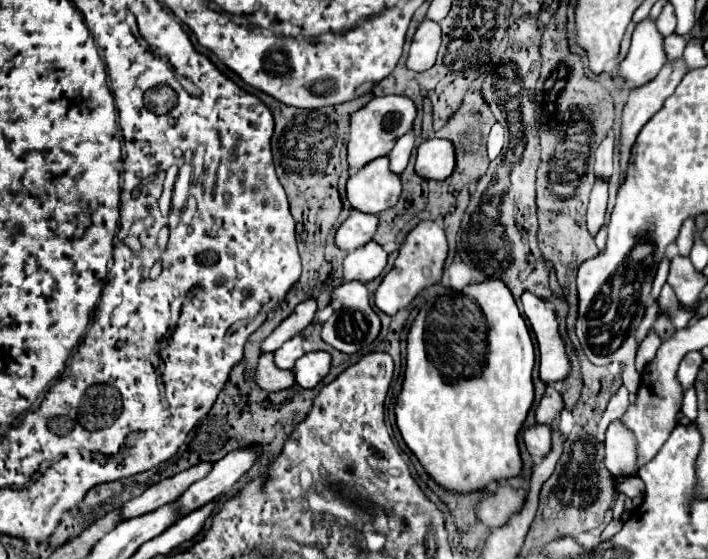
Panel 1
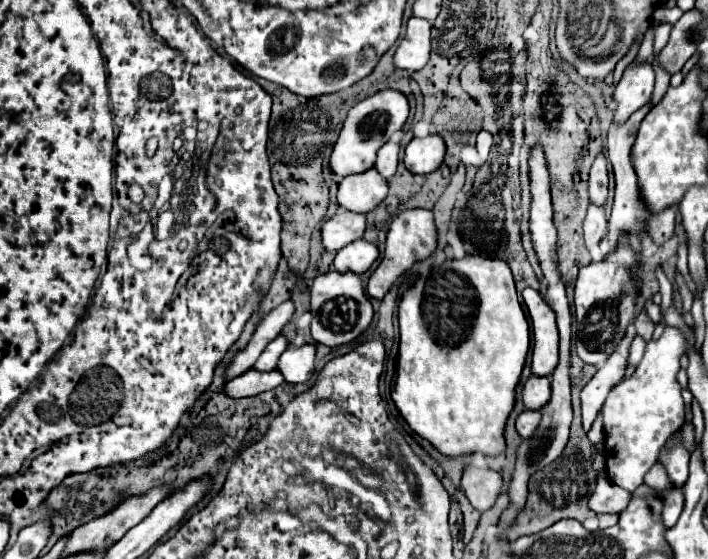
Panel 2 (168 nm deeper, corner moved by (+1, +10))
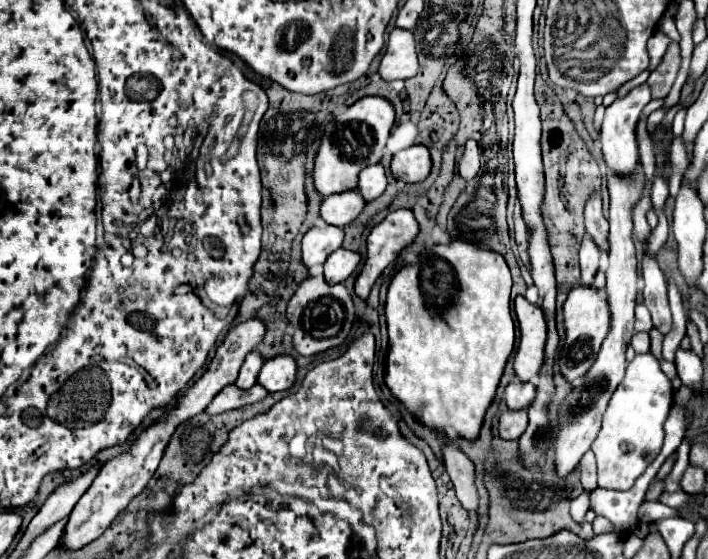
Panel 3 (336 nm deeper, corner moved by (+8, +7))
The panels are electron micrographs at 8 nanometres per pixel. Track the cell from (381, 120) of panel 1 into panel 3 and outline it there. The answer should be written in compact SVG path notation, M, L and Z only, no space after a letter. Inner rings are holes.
M363 97L357 103L353 103L347 111L337 115L325 127L321 147L315 157L315 171L313 171L315 189L323 197L353 189L359 181L361 169L381 161L381 153L393 123L395 123L395 109L393 103L385 97Z

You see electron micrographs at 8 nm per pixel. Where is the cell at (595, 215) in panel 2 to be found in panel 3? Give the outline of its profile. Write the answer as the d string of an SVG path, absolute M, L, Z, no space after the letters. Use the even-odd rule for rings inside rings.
M585 237L581 241L581 249L579 249L579 263L581 263L581 283L583 285L591 285L593 275L599 269L599 259L601 259L601 249L599 245L591 239Z

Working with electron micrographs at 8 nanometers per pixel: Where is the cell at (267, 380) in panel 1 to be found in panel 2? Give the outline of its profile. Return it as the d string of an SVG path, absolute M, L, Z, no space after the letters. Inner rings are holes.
M248 370L242 376L230 380L224 388L224 394L230 398L250 398L254 394L262 394L268 390L274 390L284 382L282 374L278 370L272 372L258 372L258 370Z

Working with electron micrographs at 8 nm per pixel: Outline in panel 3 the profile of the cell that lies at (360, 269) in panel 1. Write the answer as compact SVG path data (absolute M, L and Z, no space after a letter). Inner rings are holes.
M337 249L325 261L325 281L329 285L343 283L359 265L361 255L349 249Z

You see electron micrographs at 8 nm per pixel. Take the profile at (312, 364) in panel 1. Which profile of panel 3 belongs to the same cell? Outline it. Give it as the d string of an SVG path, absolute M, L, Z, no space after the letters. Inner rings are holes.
M277 355L273 359L267 359L261 373L259 373L259 383L273 391L287 391L293 387L297 375L297 363L291 355Z

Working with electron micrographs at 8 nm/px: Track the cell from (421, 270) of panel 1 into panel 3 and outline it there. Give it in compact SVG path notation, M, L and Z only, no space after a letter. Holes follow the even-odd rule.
M411 209L391 211L379 225L373 227L373 231L367 237L367 261L365 261L361 273L359 273L357 281L355 281L355 293L361 299L367 299L369 297L371 287L375 285L375 281L383 273L383 269L389 267L399 257L399 253L415 241L417 235L419 235L419 223L417 223L417 219L415 219L415 215L413 215Z

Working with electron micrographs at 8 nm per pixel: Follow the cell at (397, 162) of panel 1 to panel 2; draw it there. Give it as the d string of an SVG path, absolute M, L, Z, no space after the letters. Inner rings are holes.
M388 142L378 150L374 168L378 170L378 174L382 174L384 180L390 180L396 174L396 166L398 166L398 144Z

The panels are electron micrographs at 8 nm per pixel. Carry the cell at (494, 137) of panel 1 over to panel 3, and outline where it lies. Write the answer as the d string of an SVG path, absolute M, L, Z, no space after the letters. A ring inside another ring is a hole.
M469 139L465 143L465 155L459 161L459 173L461 177L465 177L467 181L473 179L481 169L481 147L479 143L473 139Z

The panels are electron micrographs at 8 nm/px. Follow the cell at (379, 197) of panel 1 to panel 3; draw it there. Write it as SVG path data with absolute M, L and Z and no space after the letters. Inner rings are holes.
M349 189L345 193L333 193L329 197L323 199L321 205L321 217L329 223L329 225L339 225L345 227L347 223L351 223L353 219L359 217L359 213L365 207L365 199L361 195L361 191Z

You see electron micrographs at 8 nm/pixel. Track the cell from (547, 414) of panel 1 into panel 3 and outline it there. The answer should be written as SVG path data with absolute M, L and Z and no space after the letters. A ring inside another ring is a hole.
M509 383L505 387L505 403L509 409L527 409L535 399L537 387L533 383Z

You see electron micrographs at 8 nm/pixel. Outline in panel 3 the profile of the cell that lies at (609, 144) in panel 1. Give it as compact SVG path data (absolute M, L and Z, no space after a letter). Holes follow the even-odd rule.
M591 193L585 203L585 227L587 235L595 239L595 243L607 251L607 219L601 213L601 195Z

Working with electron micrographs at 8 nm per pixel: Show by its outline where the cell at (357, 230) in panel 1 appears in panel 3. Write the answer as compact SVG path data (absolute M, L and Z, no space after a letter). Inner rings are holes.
M319 221L303 237L303 261L305 261L305 265L313 267L313 265L325 263L325 259L341 247L343 237L345 237L343 227L335 227L335 225Z

